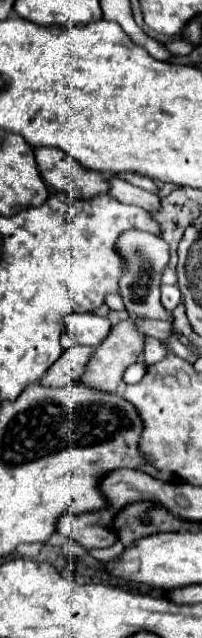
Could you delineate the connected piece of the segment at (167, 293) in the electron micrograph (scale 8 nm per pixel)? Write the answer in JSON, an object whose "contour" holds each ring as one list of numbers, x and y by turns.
{"contour":[[161,285,161,303,167,311,173,311,181,301,181,293,175,285]]}

